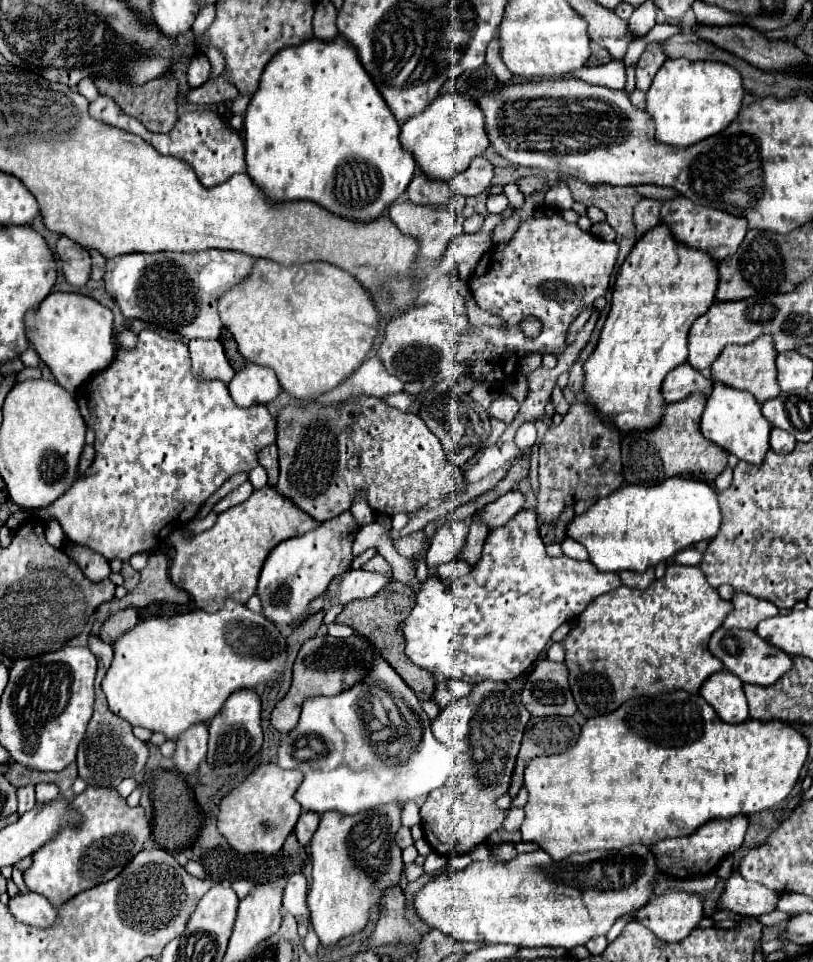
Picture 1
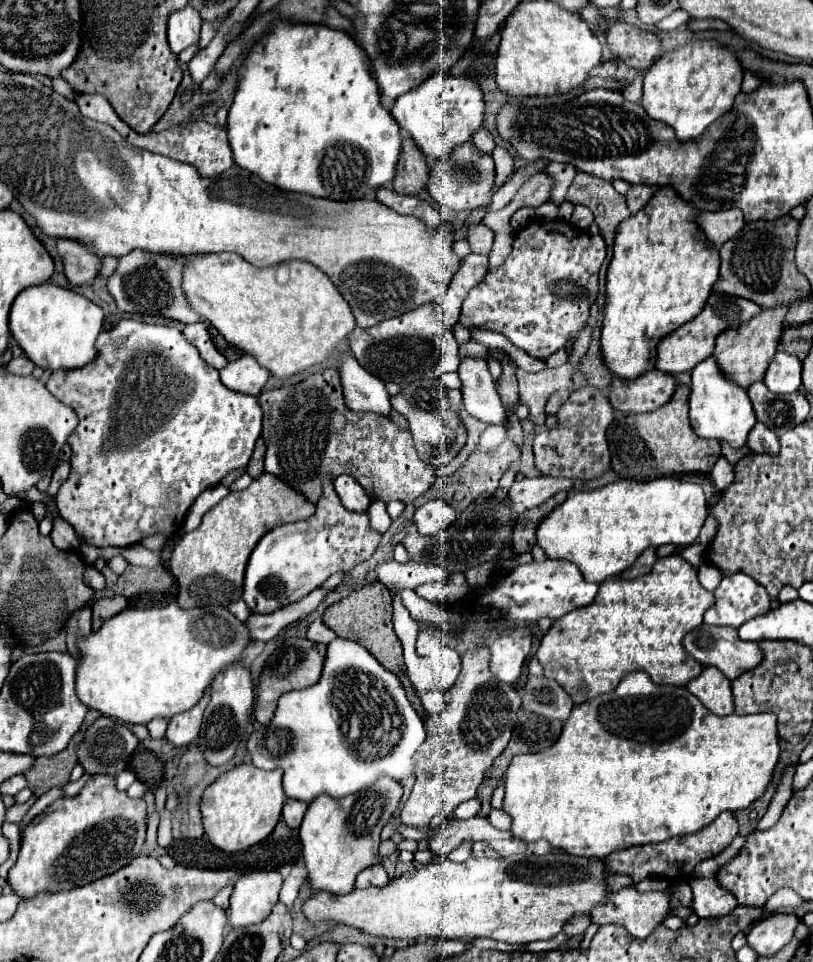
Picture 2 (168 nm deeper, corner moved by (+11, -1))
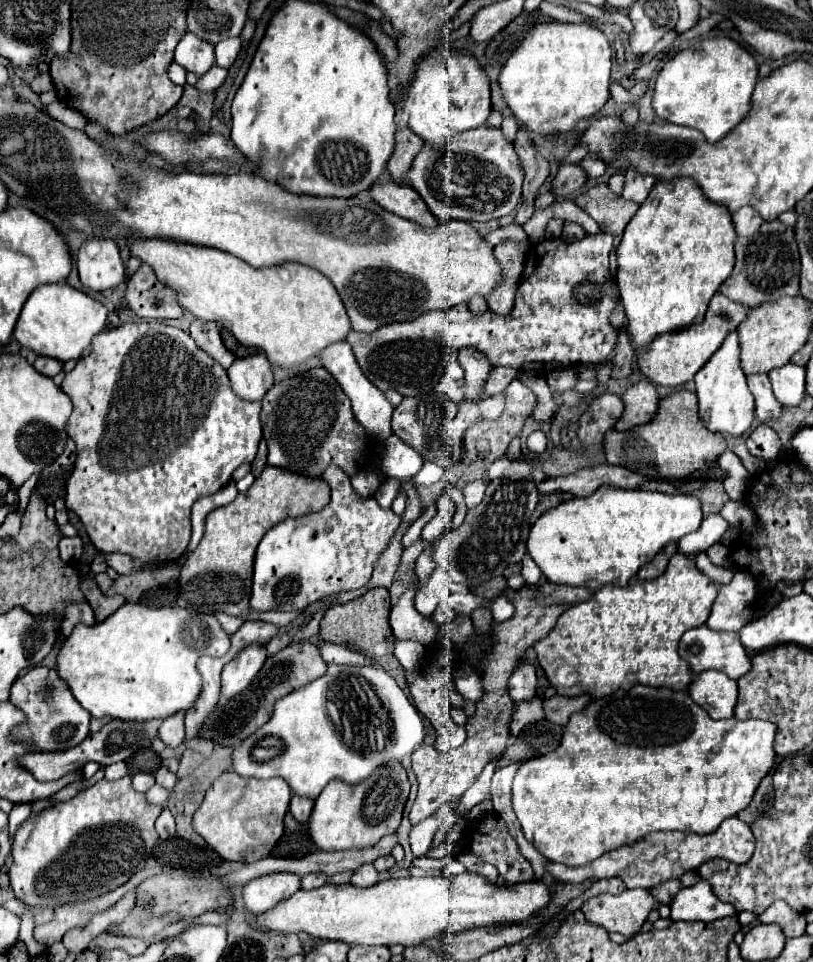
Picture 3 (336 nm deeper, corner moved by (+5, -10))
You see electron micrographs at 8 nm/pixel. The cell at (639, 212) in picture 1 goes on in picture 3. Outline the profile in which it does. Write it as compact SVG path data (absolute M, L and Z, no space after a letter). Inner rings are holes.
M629 170L625 174L623 198L641 204L641 202L645 202L645 198L649 196L649 192L651 192L653 186L655 186L655 178L653 176L645 176L645 174L639 174L639 172Z

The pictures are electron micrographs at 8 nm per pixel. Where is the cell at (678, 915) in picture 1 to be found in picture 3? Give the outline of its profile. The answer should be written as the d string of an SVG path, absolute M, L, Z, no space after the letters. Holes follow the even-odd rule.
M625 890L619 896L601 894L583 904L583 914L589 922L603 926L607 932L619 932L627 938L637 936L655 908L655 898L649 890Z

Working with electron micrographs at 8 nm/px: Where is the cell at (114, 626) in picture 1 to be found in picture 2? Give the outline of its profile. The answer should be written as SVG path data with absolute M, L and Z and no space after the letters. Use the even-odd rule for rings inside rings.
M115 595L115 597L101 597L95 599L91 609L93 609L93 629L97 631L105 619L113 617L115 613L123 611L127 607L127 599L123 595Z

